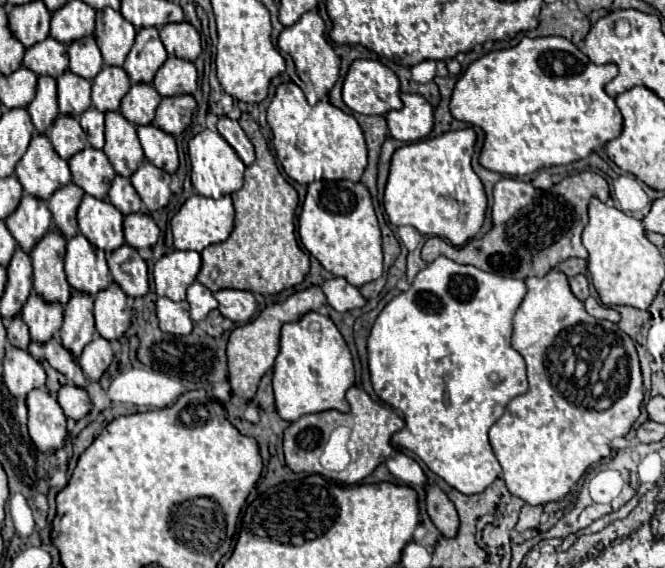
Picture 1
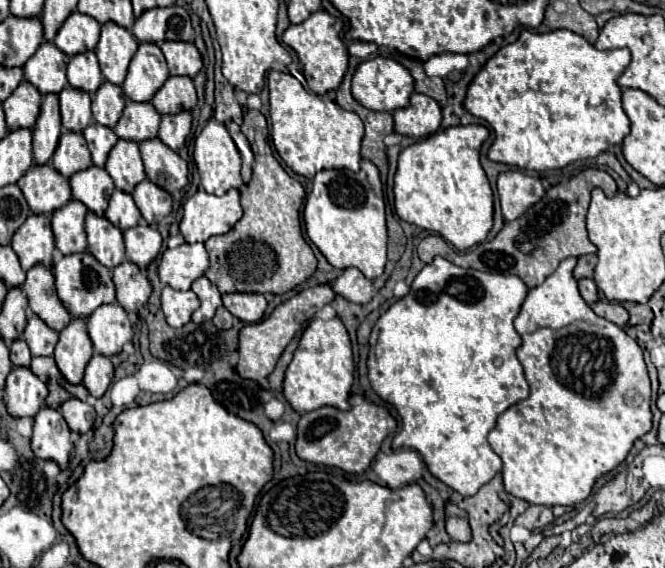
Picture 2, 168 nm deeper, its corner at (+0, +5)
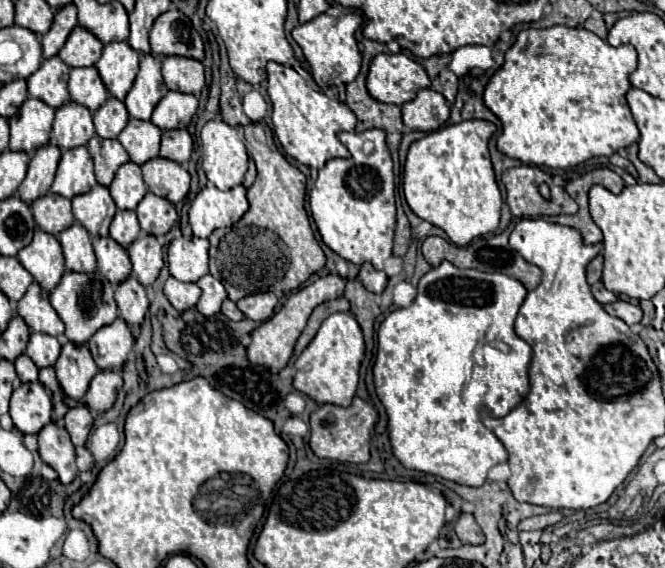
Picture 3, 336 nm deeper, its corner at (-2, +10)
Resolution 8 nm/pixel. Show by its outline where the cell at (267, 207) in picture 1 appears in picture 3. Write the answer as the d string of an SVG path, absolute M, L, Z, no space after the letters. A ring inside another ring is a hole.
M252 122L244 132L258 170L256 182L248 190L250 210L236 224L218 228L210 236L210 274L224 284L232 302L258 292L298 290L326 264L304 208L306 176L278 152L268 124Z

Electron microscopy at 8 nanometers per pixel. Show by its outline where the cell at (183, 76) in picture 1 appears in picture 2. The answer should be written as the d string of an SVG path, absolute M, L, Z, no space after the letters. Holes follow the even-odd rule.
M172 75L164 81L164 85L152 97L152 105L156 111L172 113L192 109L196 105L196 89L194 81L188 75Z

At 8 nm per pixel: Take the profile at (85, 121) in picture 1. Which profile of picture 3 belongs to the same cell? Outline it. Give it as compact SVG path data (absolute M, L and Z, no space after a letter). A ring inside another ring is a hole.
M94 136L88 142L88 152L94 160L94 174L100 186L110 186L118 168L128 162L128 154L118 140L104 140Z

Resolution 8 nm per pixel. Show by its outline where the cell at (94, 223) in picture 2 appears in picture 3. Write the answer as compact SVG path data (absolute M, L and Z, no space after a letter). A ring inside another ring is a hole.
M94 238L92 244L98 258L98 268L110 280L110 284L116 286L130 278L132 264L126 250L122 250L118 242L114 242L112 238Z

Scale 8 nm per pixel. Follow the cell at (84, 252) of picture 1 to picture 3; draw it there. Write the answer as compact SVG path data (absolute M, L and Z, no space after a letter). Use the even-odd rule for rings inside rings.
M100 272L94 274L64 274L60 284L50 294L50 304L64 322L64 336L74 346L86 346L92 334L102 326L112 324L118 318L118 306L114 302L114 286L102 278Z

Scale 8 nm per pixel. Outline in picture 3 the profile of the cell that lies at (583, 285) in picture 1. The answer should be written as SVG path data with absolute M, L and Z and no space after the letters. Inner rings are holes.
M596 282L596 284L592 286L592 294L594 294L594 298L596 298L600 304L608 304L608 302L616 302L616 300L618 300L618 294L606 290L602 282Z

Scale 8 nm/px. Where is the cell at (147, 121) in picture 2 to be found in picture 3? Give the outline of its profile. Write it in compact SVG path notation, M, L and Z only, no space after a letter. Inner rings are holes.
M130 118L126 130L122 130L122 134L118 136L118 142L126 148L130 160L142 166L148 160L158 158L160 136L162 132L152 122L138 122Z

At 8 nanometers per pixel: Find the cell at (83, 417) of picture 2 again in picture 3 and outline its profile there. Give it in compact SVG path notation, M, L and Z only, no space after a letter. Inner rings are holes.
M78 406L78 408L72 408L68 410L66 418L64 418L64 426L72 438L72 444L76 448L80 446L86 446L86 440L90 436L90 430L92 430L92 414L86 406Z

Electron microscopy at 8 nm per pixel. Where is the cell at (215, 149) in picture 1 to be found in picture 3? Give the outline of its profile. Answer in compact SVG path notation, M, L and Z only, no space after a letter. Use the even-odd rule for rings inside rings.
M210 120L204 124L200 140L202 168L208 180L220 190L242 184L248 170L248 150L238 138L238 132L222 120Z

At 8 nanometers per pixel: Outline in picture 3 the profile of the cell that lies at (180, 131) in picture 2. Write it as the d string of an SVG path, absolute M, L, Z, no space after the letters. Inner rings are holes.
M188 130L162 132L162 146L160 146L162 158L172 160L176 164L188 164L190 154L192 154L192 138Z

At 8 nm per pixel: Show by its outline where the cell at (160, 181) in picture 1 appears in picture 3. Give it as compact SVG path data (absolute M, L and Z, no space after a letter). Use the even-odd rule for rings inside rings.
M150 192L138 204L136 216L138 216L142 232L152 234L152 236L168 234L178 218L178 214L176 214L174 206L170 206L170 202L166 202L164 198L154 198L154 194L150 194Z

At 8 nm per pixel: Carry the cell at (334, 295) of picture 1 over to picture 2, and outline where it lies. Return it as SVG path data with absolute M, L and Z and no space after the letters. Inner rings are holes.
M354 267L344 269L344 273L340 277L336 277L330 285L332 285L336 295L340 295L340 297L344 297L344 299L348 299L352 303L370 303L370 299L374 297L372 281L366 279Z

